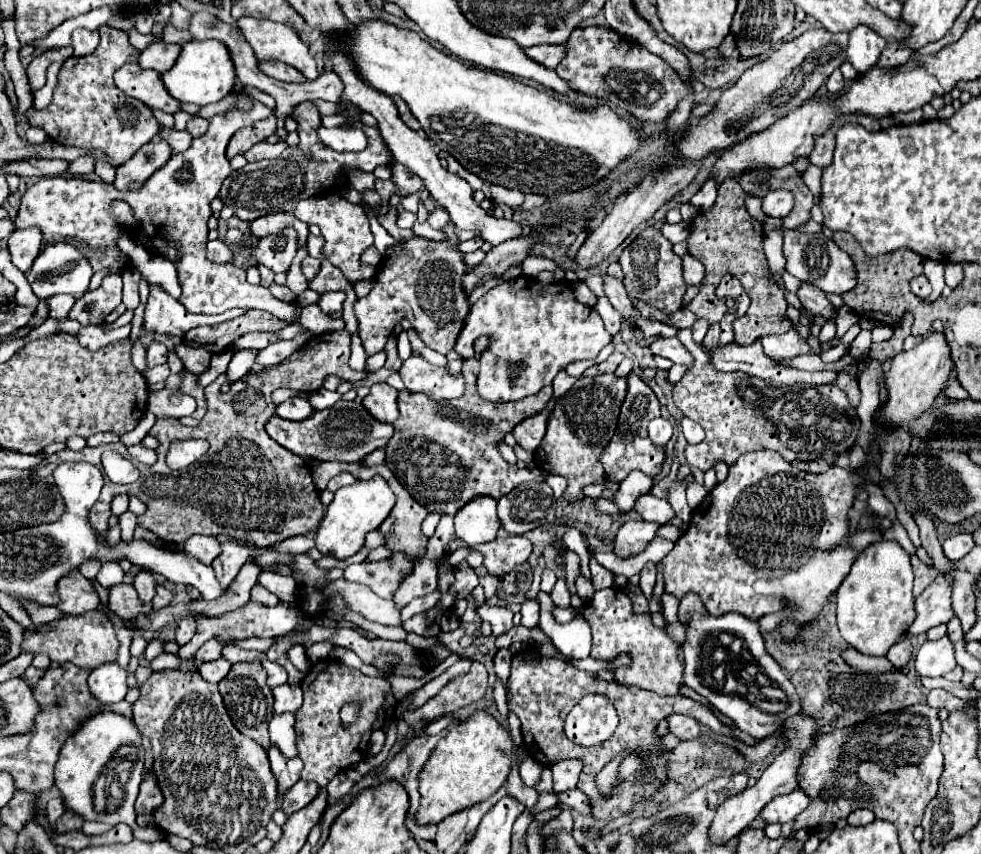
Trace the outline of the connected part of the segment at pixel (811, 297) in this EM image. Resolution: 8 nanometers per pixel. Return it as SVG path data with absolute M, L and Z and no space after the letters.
M802 283L800 291L798 291L798 299L802 301L802 305L814 313L814 315L820 315L824 319L834 319L836 317L836 307L826 299L826 293L820 291L818 287L812 287L808 283Z

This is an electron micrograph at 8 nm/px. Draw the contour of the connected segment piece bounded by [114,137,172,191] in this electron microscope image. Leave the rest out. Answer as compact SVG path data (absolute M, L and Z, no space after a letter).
M156 137L150 143L146 143L144 147L140 147L140 151L136 151L136 155L132 155L132 159L128 159L128 163L120 165L116 169L116 181L114 185L120 191L132 191L142 187L142 183L154 173L158 171L160 165L164 165L172 155L170 145Z

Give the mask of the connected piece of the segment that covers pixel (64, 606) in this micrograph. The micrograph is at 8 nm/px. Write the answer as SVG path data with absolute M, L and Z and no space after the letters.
M74 571L60 581L58 593L62 599L58 607L66 615L84 615L88 611L98 609L98 605L100 605L100 597L98 597L96 589L92 587L92 583L88 579L84 579L84 575L80 571Z

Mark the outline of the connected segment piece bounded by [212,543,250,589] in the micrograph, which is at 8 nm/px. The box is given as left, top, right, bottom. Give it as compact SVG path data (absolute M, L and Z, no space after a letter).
M222 543L222 555L214 559L212 569L216 573L216 579L222 587L230 587L242 565L248 561L248 545L236 545L236 543Z

